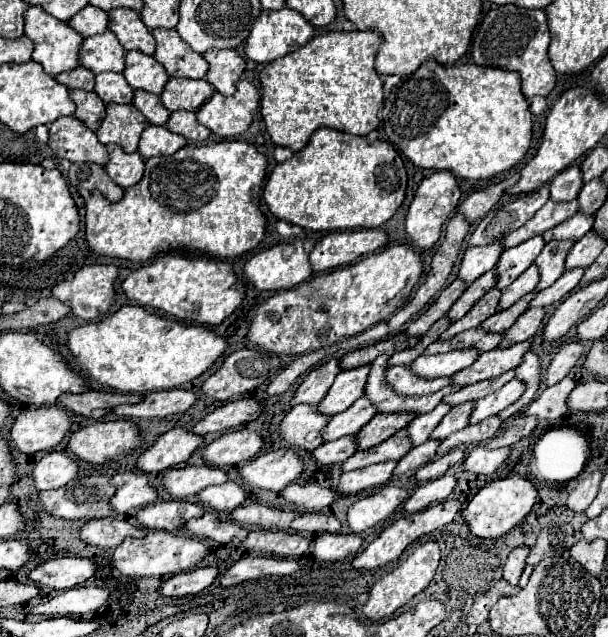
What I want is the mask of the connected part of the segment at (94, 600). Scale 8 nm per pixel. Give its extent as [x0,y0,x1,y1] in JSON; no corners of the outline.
[33,586,111,618]

